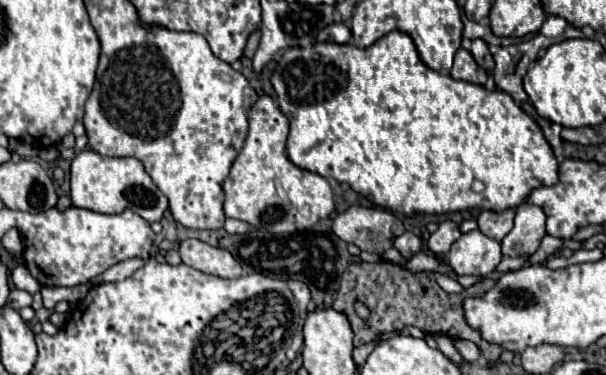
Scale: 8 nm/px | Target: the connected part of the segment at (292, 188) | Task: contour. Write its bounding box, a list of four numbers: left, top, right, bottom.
[223,95,333,233]

